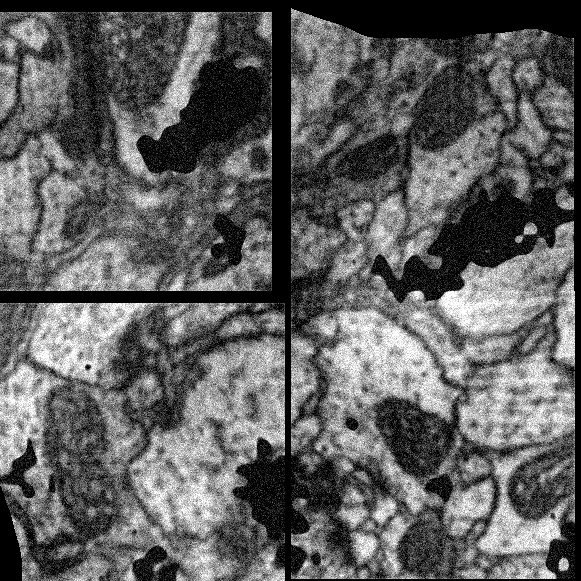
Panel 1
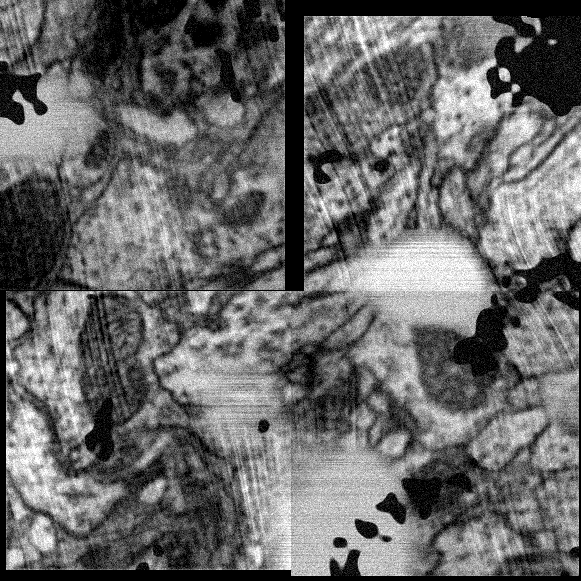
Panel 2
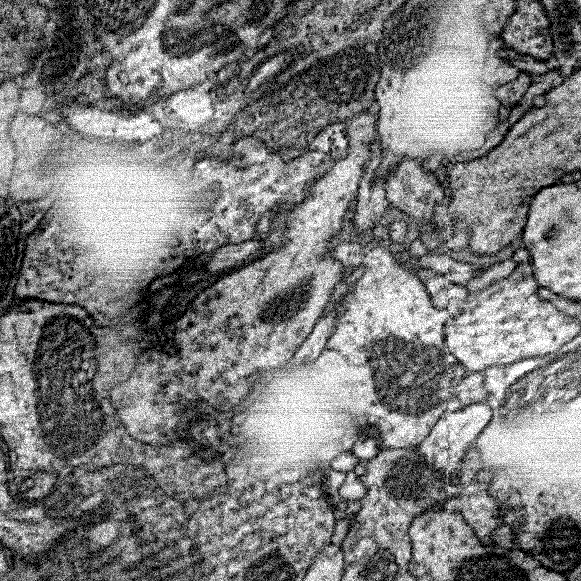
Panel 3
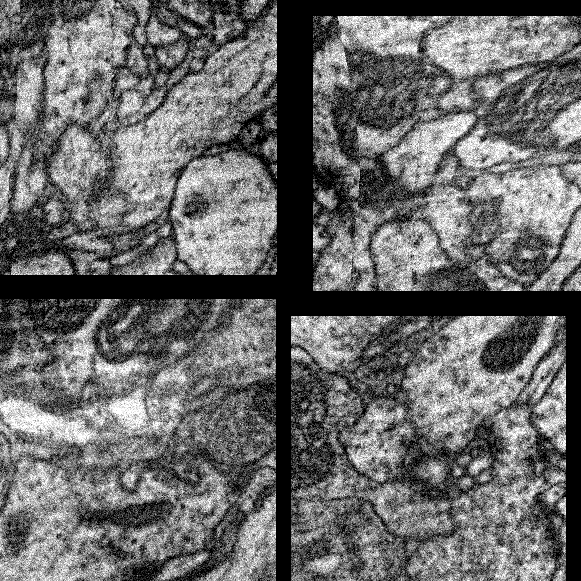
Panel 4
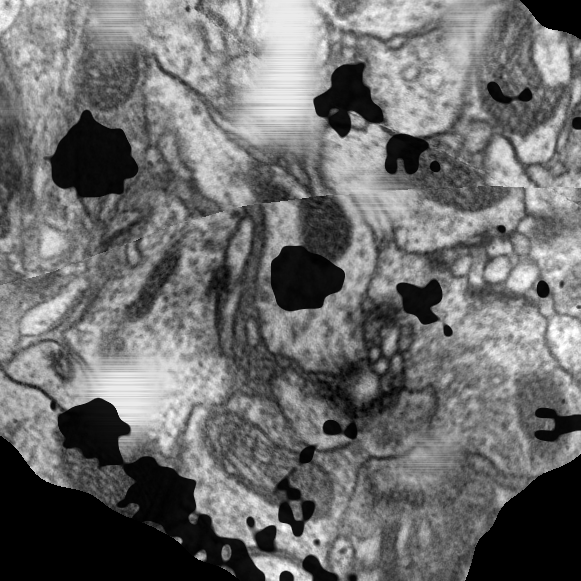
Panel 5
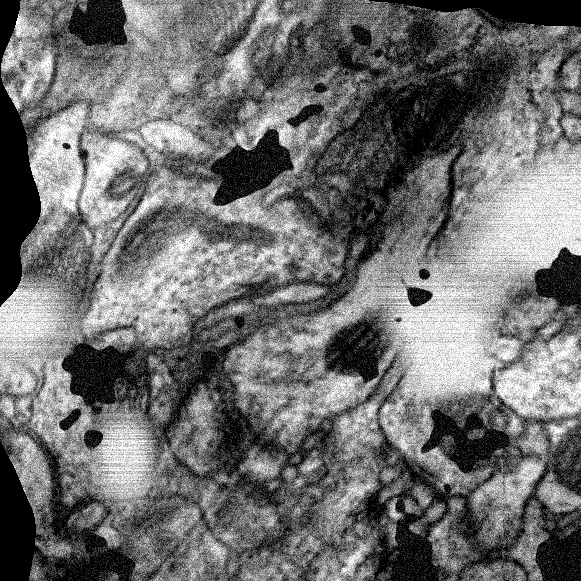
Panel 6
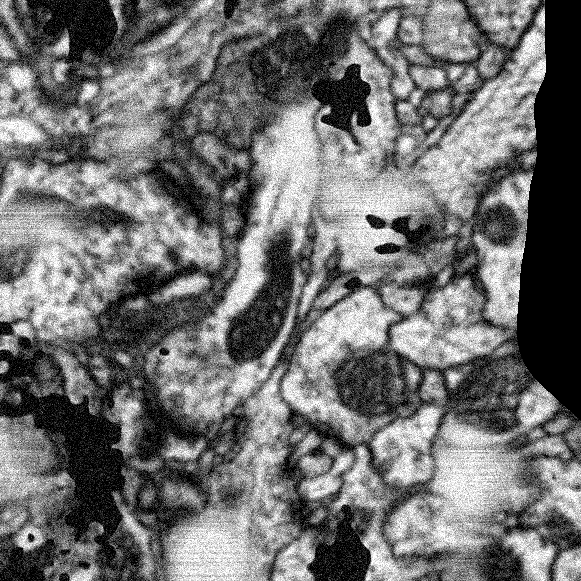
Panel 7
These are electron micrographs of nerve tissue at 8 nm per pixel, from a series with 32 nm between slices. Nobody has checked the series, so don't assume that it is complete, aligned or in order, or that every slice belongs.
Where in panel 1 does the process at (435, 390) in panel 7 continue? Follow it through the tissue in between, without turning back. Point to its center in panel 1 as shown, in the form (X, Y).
(469, 467)

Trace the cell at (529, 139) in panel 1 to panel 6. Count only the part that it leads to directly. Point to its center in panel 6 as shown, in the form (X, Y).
(575, 128)

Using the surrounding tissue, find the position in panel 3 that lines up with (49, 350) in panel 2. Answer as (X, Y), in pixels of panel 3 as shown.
(2, 375)

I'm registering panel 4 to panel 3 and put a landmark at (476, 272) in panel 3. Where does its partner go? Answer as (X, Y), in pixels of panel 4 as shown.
(120, 248)

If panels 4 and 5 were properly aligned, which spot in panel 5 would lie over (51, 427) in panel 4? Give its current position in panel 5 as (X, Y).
(61, 303)

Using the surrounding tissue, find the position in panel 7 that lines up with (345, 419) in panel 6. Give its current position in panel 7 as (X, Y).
(252, 400)

